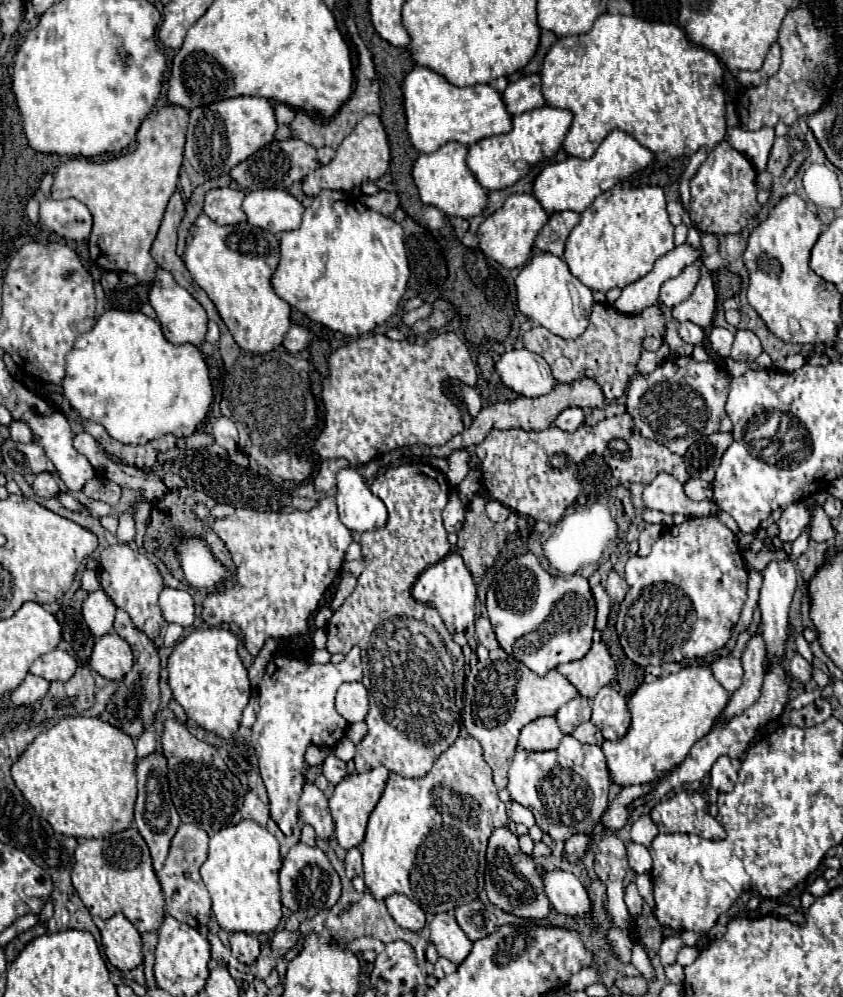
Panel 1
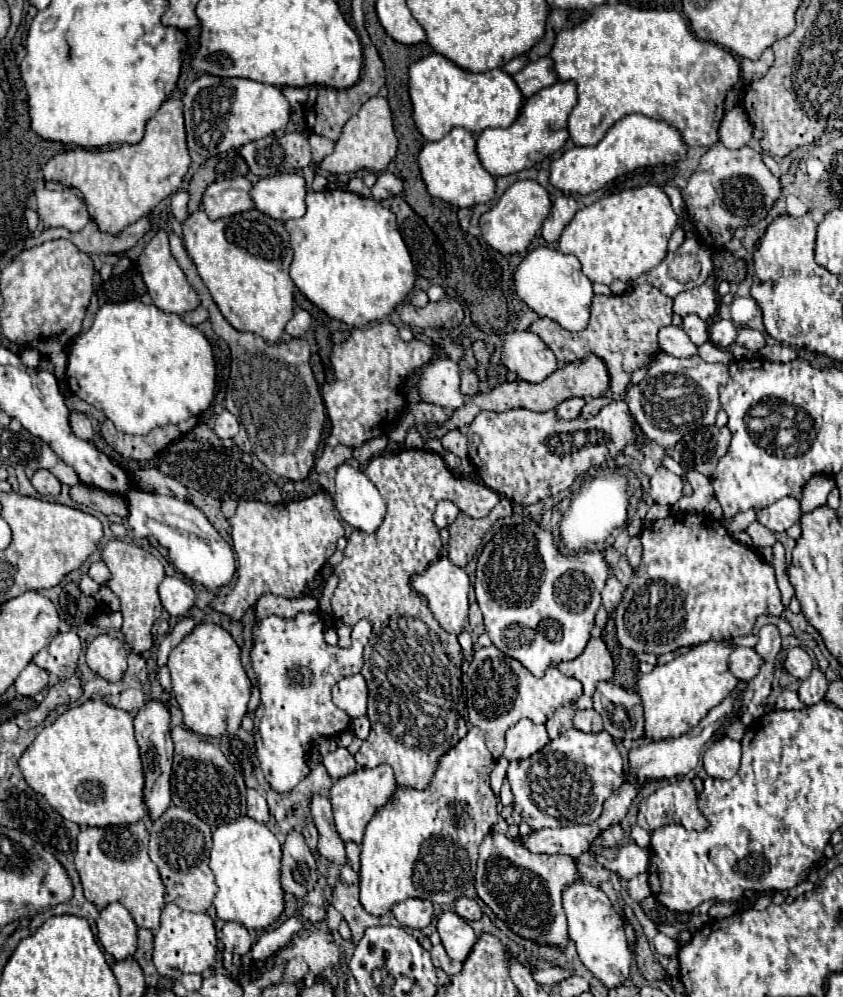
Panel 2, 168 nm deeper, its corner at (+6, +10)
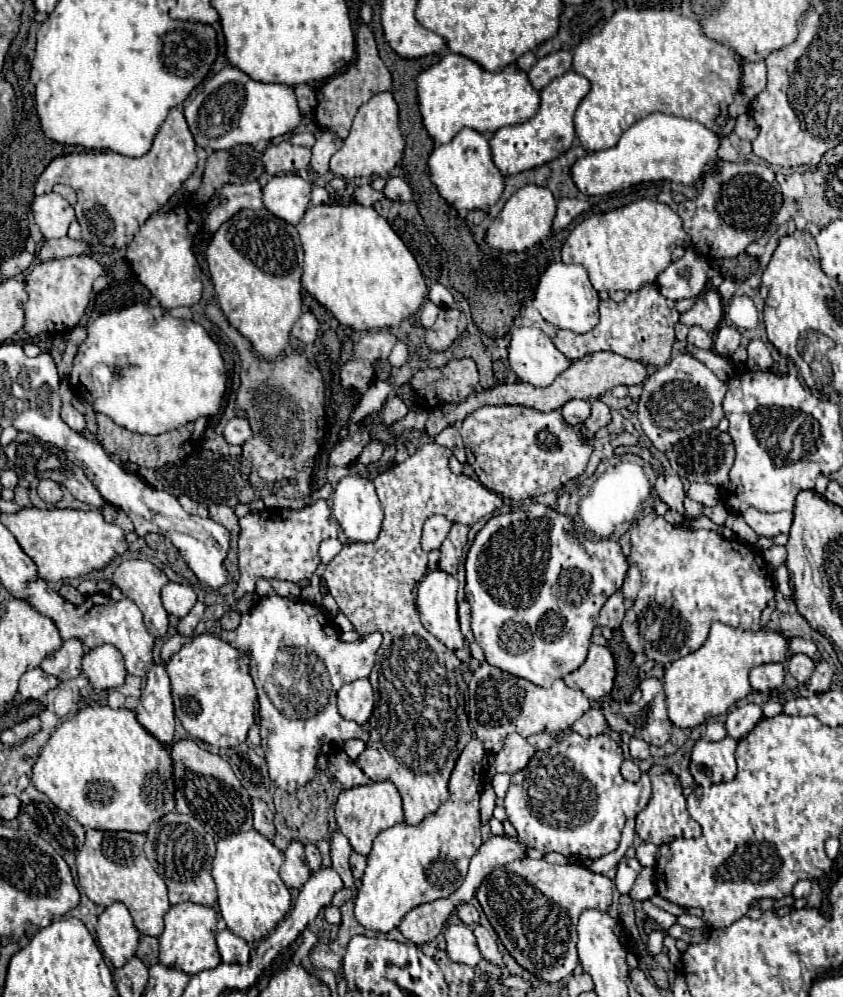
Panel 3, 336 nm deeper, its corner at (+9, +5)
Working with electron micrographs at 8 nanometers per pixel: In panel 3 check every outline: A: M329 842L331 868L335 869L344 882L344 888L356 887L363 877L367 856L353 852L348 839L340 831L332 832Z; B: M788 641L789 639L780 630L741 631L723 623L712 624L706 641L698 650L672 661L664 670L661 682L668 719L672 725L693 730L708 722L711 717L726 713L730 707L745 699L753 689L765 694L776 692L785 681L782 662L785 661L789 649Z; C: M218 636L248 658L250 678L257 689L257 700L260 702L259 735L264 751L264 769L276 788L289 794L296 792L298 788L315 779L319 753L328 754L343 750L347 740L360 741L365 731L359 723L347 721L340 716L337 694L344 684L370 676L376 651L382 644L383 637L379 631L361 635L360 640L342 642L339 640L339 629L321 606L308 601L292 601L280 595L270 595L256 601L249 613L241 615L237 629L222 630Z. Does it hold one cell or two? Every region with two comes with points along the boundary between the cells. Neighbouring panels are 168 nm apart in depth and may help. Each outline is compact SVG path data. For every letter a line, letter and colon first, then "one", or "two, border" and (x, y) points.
A: two, border (353, 852), (348, 857), (348, 866), (356, 884)
B: two, border (781, 664), (779, 662), (766, 662), (754, 665), (747, 672), (752, 689)
C: one

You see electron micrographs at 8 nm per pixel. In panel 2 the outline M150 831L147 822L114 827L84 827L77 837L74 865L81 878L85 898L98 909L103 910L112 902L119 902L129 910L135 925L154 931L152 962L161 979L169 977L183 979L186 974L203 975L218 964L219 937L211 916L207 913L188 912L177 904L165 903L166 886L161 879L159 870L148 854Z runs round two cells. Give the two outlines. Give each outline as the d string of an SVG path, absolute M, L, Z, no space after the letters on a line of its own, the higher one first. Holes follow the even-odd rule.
M145 821L106 828L81 828L77 837L74 865L79 872L85 898L98 911L112 902L119 902L129 910L138 928L156 931L166 905L166 886L148 854L149 839L149 826Z
M166 903L160 916L160 926L154 931L152 962L161 979L183 979L186 974L203 975L218 964L219 937L215 924L207 913L188 912L177 904Z

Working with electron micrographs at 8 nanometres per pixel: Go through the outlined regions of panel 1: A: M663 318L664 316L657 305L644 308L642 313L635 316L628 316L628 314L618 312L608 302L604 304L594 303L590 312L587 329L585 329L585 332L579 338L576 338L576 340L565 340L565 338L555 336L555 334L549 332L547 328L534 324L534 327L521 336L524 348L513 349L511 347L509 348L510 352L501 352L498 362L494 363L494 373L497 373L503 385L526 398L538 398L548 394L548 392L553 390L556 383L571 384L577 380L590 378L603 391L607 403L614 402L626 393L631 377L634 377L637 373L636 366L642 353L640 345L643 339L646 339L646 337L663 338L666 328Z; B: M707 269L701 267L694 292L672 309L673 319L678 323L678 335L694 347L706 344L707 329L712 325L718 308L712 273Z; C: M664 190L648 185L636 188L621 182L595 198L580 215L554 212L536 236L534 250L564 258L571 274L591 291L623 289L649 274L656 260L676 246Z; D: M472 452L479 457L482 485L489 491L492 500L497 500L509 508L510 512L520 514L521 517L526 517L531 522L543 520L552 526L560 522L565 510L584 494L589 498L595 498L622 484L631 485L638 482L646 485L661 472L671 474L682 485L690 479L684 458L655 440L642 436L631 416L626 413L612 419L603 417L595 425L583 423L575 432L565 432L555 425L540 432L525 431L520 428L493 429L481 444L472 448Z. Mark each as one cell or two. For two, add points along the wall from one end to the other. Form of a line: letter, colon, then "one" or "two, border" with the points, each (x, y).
A: two, border (524, 346), (526, 349), (538, 353), (543, 358), (556, 382)
B: two, border (678, 323), (692, 321), (706, 330)
C: two, border (580, 214), (578, 222), (566, 237), (562, 256)
D: one

